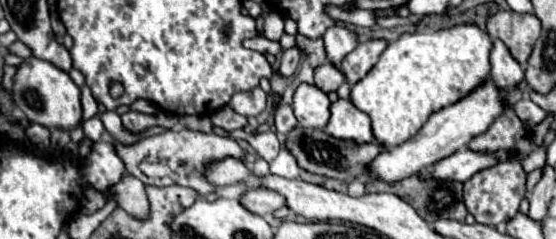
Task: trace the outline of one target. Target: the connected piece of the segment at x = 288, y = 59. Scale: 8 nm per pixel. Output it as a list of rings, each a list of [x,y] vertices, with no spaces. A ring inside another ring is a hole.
[[[290,48],[290,50],[284,50],[282,52],[282,58],[280,58],[280,68],[278,72],[284,74],[284,76],[292,76],[296,66],[298,66],[298,60],[302,56],[302,50],[300,48]]]

